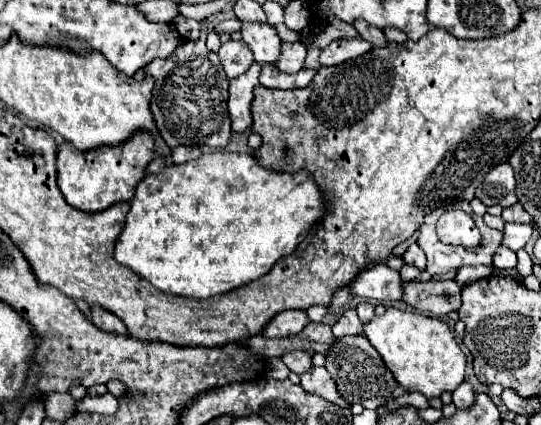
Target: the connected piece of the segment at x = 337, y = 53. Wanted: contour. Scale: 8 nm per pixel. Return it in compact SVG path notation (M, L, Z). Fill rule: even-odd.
M353 38L353 40L333 40L325 50L321 50L319 62L323 66L337 66L341 62L353 60L357 56L367 54L373 48L371 42L363 38Z

